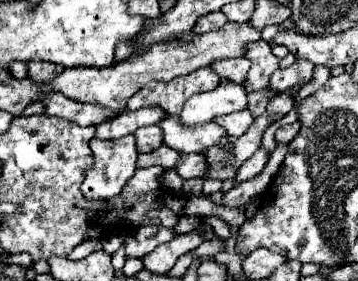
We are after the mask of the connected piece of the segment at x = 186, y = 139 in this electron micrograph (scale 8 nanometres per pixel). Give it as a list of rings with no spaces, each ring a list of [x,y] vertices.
[[[166,116],[162,122],[158,122],[158,126],[162,128],[164,142],[180,154],[204,152],[224,136],[222,128],[218,128],[216,122],[184,126],[176,116]]]

